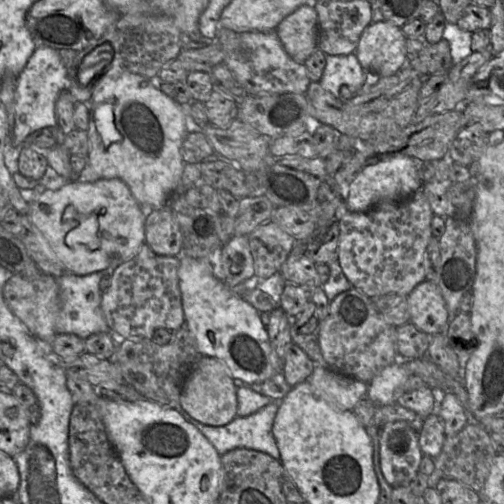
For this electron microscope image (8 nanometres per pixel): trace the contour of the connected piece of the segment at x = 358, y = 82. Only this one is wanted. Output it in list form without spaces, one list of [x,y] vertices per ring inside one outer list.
[[[356,53],[326,54],[326,65],[319,83],[334,96],[342,100],[351,99],[369,80],[369,73],[360,65]]]

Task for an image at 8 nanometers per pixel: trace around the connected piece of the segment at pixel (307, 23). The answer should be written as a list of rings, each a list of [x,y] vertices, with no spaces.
[[[313,3],[298,7],[275,29],[285,52],[296,62],[305,60],[318,48],[318,17]]]

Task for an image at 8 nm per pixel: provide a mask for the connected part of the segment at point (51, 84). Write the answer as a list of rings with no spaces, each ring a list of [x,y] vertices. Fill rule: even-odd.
[[[38,46],[29,59],[16,85],[14,145],[20,149],[25,139],[36,130],[57,127],[55,105],[61,92],[68,87],[67,68],[62,60],[60,50]]]

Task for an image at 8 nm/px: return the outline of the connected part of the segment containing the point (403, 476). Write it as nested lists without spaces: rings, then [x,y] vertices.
[[[389,422],[380,430],[380,469],[392,487],[410,484],[419,471],[422,455],[418,432],[407,422]]]

